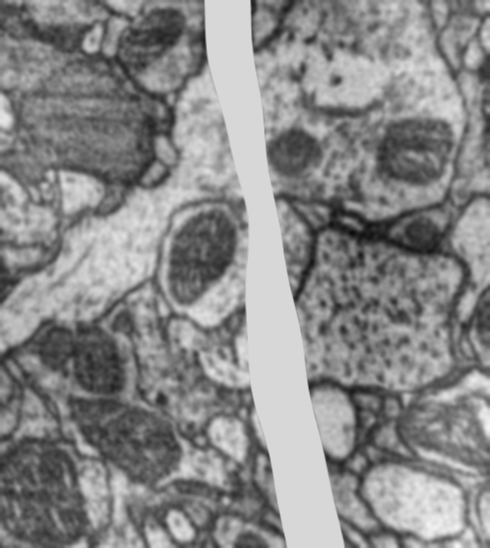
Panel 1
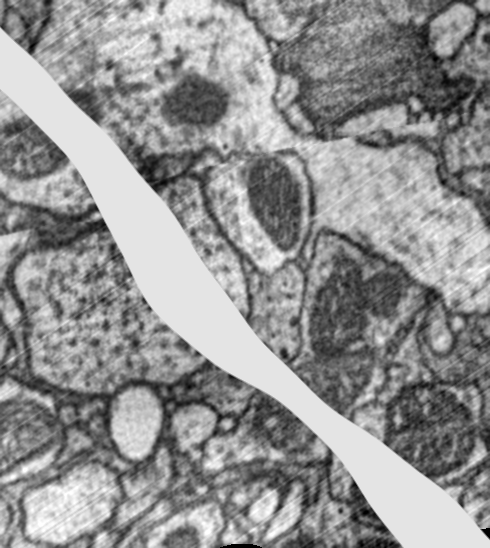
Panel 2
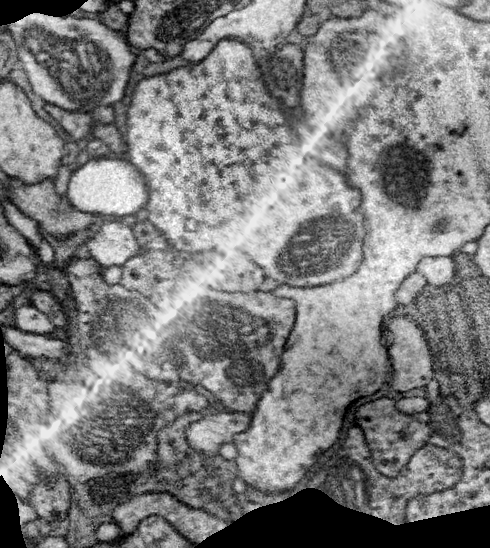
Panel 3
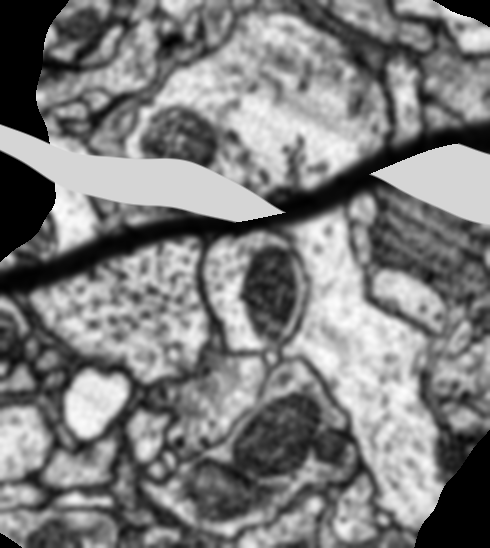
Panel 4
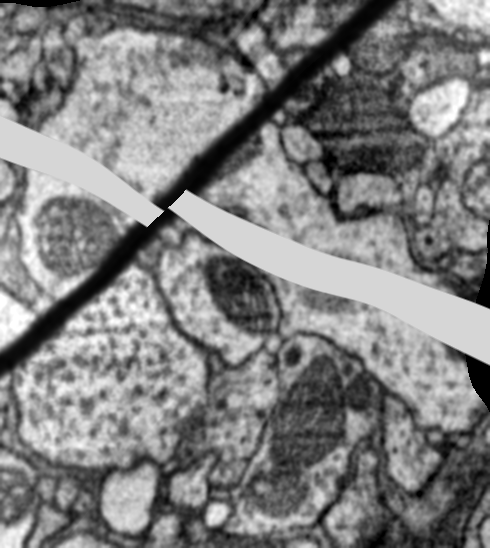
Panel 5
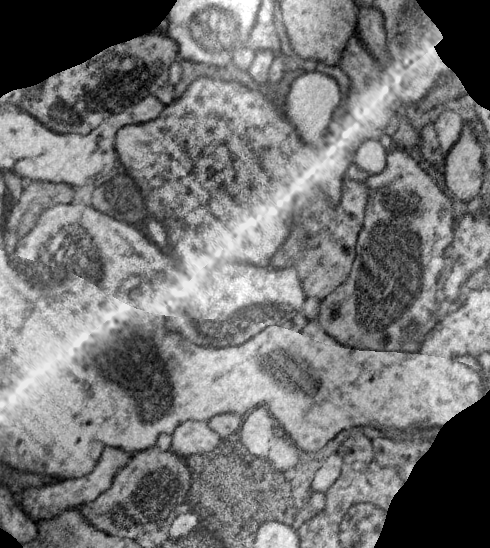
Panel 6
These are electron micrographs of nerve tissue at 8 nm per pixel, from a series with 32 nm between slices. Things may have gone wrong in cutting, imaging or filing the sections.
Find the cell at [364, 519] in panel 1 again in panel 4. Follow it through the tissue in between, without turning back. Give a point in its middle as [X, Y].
[93, 465]

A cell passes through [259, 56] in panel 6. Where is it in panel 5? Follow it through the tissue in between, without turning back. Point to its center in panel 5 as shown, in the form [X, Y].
[67, 492]

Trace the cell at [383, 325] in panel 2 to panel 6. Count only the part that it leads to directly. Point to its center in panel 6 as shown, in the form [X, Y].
[388, 303]

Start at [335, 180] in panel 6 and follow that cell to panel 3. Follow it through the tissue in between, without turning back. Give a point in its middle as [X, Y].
[114, 244]

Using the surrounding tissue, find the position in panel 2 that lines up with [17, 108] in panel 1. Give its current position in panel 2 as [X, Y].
[426, 35]

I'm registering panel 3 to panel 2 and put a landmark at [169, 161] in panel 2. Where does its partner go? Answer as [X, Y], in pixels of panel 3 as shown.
[342, 153]

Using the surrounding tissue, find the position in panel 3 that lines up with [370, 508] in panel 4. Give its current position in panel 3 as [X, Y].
[229, 438]

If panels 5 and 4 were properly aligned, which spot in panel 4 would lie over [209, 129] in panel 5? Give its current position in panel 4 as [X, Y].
[321, 139]

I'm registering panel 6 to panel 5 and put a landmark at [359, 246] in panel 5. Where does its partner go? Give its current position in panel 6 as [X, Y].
[296, 400]

